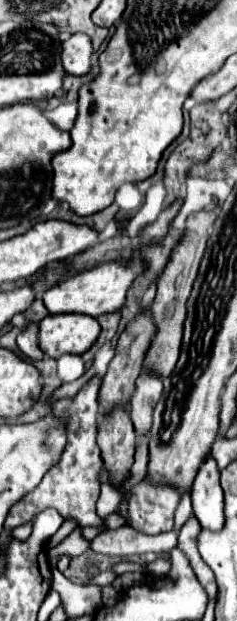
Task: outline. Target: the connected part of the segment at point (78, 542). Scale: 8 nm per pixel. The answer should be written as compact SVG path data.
M74 529L60 545L48 551L48 557L50 561L54 559L54 557L62 555L62 553L68 553L68 555L76 557L76 555L82 555L88 547L90 547L90 541L86 541L86 539L82 537L82 533L78 533L78 529Z

